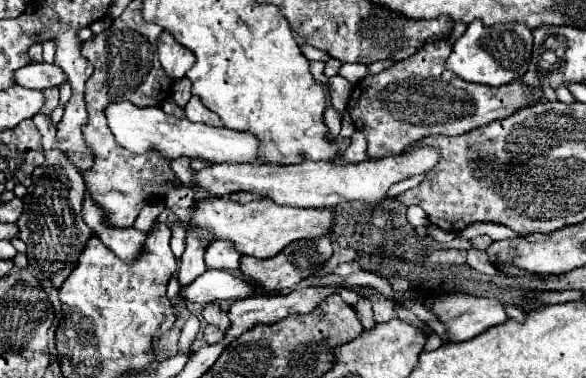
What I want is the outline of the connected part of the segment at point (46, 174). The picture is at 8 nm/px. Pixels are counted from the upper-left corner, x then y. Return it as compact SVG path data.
M37 113L33 117L33 123L43 135L45 161L33 171L33 183L27 187L27 193L23 197L23 213L21 219L17 219L17 227L19 237L27 245L29 265L39 265L41 275L51 279L55 287L61 287L69 273L75 269L77 259L93 233L81 217L85 181L81 181L81 173L67 161L67 157L57 151L57 129L53 127L51 119Z

